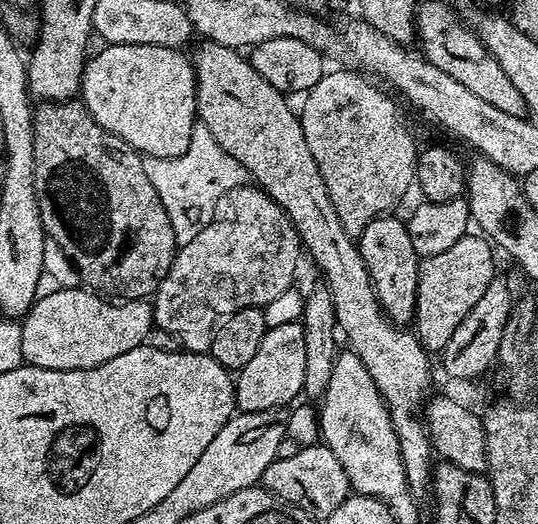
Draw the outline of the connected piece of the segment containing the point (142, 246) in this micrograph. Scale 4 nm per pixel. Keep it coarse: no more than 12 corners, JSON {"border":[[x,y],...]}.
{"border":[[76,99],[33,113],[46,237],[105,298],[179,247],[141,153]]}

